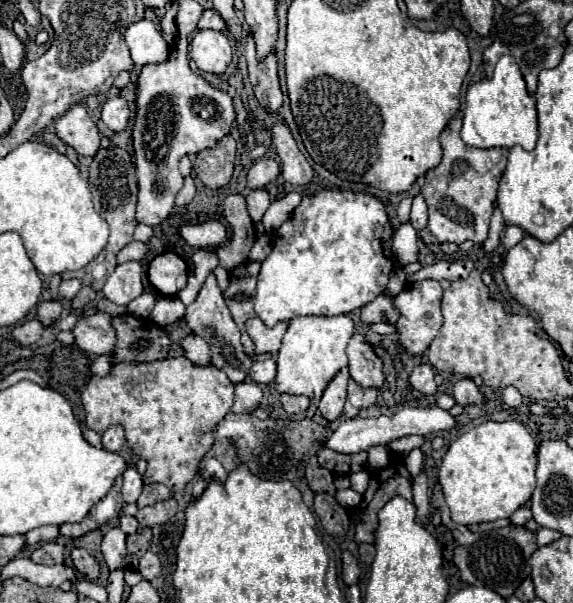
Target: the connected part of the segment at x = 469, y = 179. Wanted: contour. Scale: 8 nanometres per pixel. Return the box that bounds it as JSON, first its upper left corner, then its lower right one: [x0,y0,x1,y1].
[420,118,508,244]

